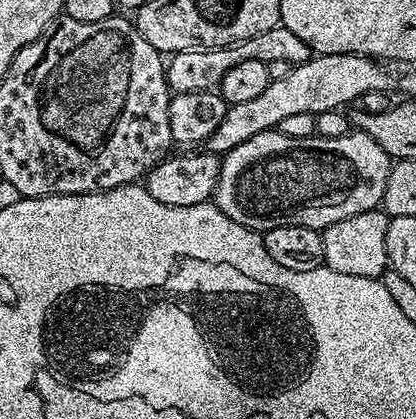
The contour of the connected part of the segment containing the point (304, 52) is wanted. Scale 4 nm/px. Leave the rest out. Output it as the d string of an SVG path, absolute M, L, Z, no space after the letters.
M281 26L272 30L264 30L264 34L256 34L256 38L241 40L239 44L229 44L223 48L197 48L191 52L176 52L169 57L166 64L166 82L171 93L200 92L217 89L219 82L236 66L236 62L245 60L279 60L291 66L303 64L310 59L312 53L304 38L296 38L292 30Z

